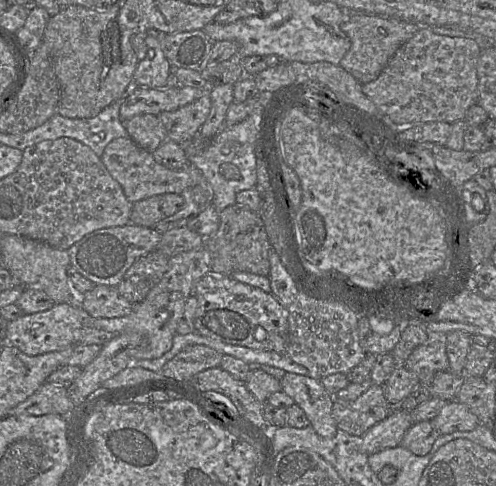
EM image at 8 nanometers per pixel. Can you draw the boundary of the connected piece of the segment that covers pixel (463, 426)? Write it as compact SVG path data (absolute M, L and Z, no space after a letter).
M456 400L447 402L431 423L440 435L474 430L480 425L477 416Z

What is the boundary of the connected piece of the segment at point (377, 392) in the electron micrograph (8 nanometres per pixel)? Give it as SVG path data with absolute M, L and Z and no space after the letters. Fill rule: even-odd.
M373 384L354 401L334 398L332 416L338 429L362 437L371 427L385 419L392 409L385 398L383 385Z

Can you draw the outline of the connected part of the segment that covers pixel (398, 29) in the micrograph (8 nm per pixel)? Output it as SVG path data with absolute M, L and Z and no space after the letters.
M347 13L341 24L341 30L350 39L351 48L339 65L360 84L366 84L379 76L397 49L417 33L419 26L391 17Z

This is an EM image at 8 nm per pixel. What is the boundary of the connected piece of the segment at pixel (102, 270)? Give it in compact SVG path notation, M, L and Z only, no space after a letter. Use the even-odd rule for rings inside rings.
M129 223L125 226L96 230L73 244L66 251L70 257L70 266L84 277L96 285L117 287L126 271L139 257L157 249L161 236L162 234L155 228Z

